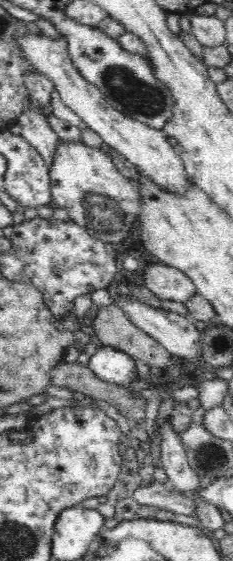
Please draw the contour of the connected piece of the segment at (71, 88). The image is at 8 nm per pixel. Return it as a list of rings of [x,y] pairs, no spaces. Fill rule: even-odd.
[[[27,34],[20,39],[20,46],[24,56],[36,67],[38,73],[46,75],[54,83],[63,104],[71,108],[91,130],[99,134],[103,142],[123,155],[127,162],[133,164],[141,176],[147,177],[161,190],[175,194],[184,194],[188,187],[194,184],[191,177],[187,176],[185,162],[180,157],[177,147],[162,130],[148,127],[110,107],[97,87],[87,82],[77,72],[69,55],[68,41],[64,35],[58,39],[51,39],[44,34]]]

